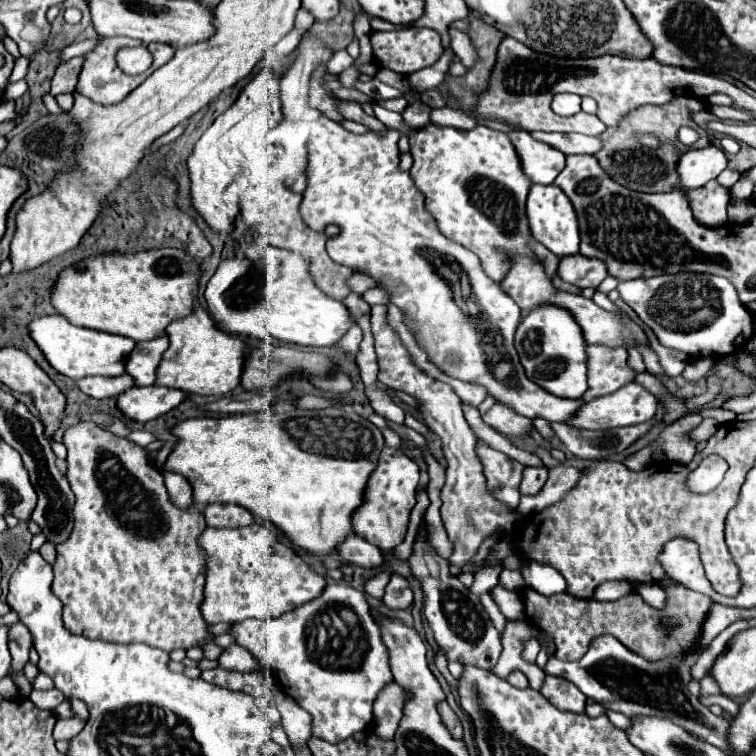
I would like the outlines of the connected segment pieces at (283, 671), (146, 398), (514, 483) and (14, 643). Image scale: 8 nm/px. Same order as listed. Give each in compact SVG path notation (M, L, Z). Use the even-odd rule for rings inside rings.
M342 582L328 584L322 598L316 598L290 614L270 620L236 622L232 626L232 634L236 644L250 650L264 668L272 668L278 676L282 676L284 686L288 686L288 694L312 716L312 736L330 744L362 732L372 722L372 706L380 690L394 680L386 666L386 648L378 638L378 626L370 616L370 606L364 594Z
M132 386L116 398L116 406L128 420L146 424L176 408L184 398L184 392L168 390L162 386Z
M476 440L476 456L482 462L482 474L486 478L486 490L498 502L504 502L508 508L516 508L520 500L520 480L524 466L506 454L492 450L482 440Z
M22 622L8 626L8 630L10 630L8 648L10 648L10 654L12 654L10 670L20 672L20 670L24 670L24 666L28 662L28 650L32 646L32 636L26 630L26 626L22 626Z

